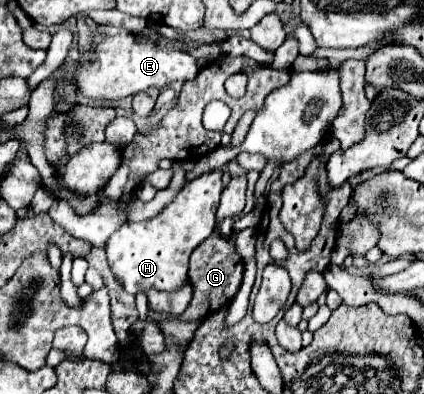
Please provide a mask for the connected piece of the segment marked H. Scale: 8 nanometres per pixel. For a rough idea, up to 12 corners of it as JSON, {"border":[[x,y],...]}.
{"border":[[221,171],[157,217],[125,223],[107,259],[131,295],[177,291],[215,229]]}

